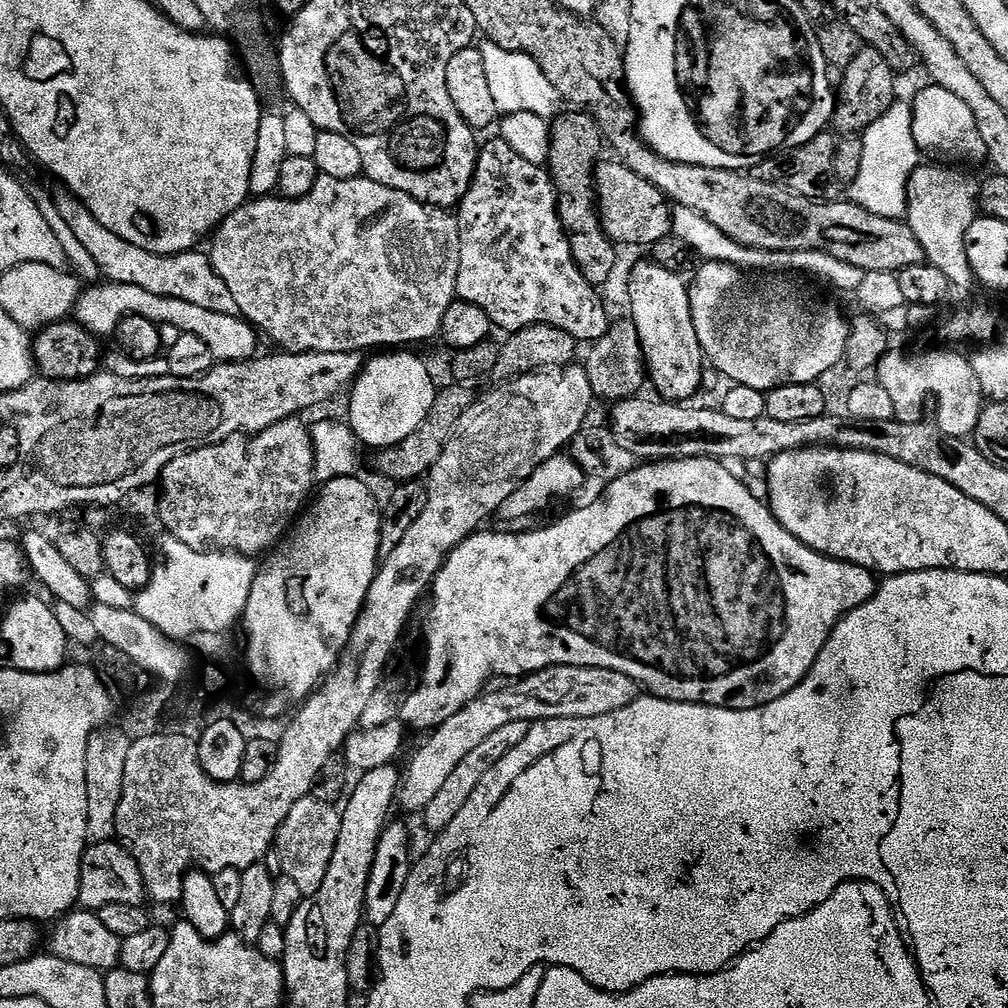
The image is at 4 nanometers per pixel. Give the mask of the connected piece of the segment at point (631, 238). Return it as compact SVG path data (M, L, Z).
M615 159L601 163L594 172L594 190L598 195L598 214L602 231L608 239L617 245L637 244L647 249L662 242L662 238L673 235L673 205L663 192L659 192L646 178L638 178L634 170L630 170Z

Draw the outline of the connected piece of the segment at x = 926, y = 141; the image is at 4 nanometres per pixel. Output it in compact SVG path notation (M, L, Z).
M927 86L917 94L916 100L911 101L913 110L913 134L914 142L920 150L929 148L932 152L941 152L944 156L953 156L956 160L984 160L988 154L986 142L982 142L982 134L978 130L978 122L962 102L950 94L950 90Z

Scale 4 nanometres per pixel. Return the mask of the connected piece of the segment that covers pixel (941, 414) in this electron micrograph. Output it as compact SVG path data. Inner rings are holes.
M890 350L880 359L874 369L878 382L886 386L890 398L894 401L897 419L906 422L929 421L938 425L951 436L971 437L978 426L980 412L986 405L984 387L980 384L980 375L976 373L976 364L968 361L960 352L924 352L921 356L907 356L904 352Z

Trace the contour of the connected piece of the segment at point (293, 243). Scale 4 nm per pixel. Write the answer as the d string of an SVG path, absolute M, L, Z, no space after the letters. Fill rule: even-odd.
M321 175L320 181L314 186L314 190L310 190L310 194L306 194L301 200L286 200L283 198L256 198L251 202L244 204L234 214L230 214L224 219L223 224L216 229L214 239L216 241L212 244L210 249L210 257L212 264L216 268L218 275L225 280L225 284L230 288L234 299L238 302L240 313L243 319L247 320L249 324L255 326L261 333L264 332L276 344L281 344L281 349L287 350L289 353L293 352L359 352L363 353L364 348L378 348L374 350L392 350L397 346L416 346L412 344L420 344L423 340L437 339L440 336L440 327L444 325L446 318L446 310L450 310L450 306L456 303L458 297L456 295L456 287L458 286L458 274L460 273L460 249L462 247L462 224L452 217L451 211L434 208L430 204L423 204L420 200L415 200L413 196L402 194L398 190L394 190L390 186L382 186L377 180L370 180L361 178L358 180L343 180L342 178L330 178L326 175Z

